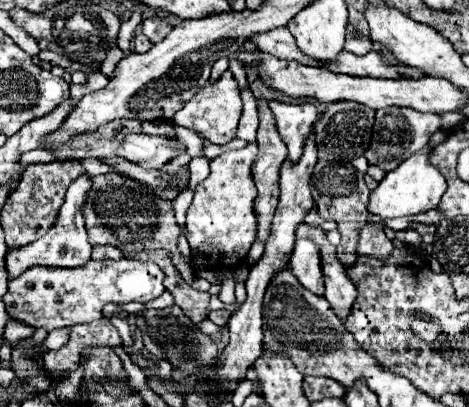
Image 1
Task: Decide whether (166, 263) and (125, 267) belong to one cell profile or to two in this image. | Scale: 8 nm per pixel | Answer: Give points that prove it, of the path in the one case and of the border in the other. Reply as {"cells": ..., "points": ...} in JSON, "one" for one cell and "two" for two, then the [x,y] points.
{"cells":"two","points":[[125,256],[159,264],[160,268],[163,268],[163,271],[166,273],[166,279],[164,280],[166,291]]}

